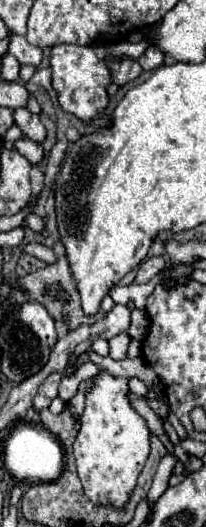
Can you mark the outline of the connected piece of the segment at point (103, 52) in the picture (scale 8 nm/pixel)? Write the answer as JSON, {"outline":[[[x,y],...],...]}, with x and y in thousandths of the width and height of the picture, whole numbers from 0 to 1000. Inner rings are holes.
{"outline":[[[694,72],[684,80],[578,80],[539,87],[383,87],[383,83],[286,83],[257,87],[248,99],[248,129],[257,129],[257,167],[277,175],[277,190],[316,213],[354,213],[393,228],[432,231],[461,224],[529,194],[519,182],[519,159],[529,152],[529,133],[510,129],[510,106],[549,99],[549,106],[626,106],[626,110],[675,110],[704,91],[723,91],[733,76]]]}

